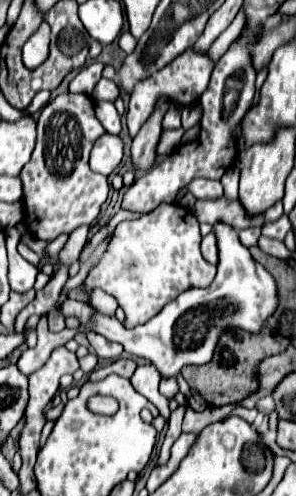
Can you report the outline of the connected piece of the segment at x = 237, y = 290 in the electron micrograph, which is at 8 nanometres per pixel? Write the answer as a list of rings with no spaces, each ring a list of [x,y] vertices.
[[[217,223],[215,225],[215,235],[217,235],[217,245],[219,245],[219,265],[217,265],[217,275],[213,279],[213,283],[205,289],[187,289],[183,291],[175,301],[171,301],[169,305],[163,307],[163,311],[159,315],[155,315],[151,321],[147,321],[145,325],[139,325],[135,329],[127,329],[123,327],[115,317],[105,317],[101,313],[95,313],[93,317],[93,323],[83,329],[63,329],[61,333],[51,333],[47,329],[47,319],[43,317],[37,325],[37,335],[39,335],[39,341],[37,341],[37,347],[33,349],[27,349],[21,353],[19,361],[17,361],[17,367],[23,375],[29,375],[33,371],[37,371],[47,359],[49,355],[53,353],[53,349],[65,345],[69,339],[73,339],[73,335],[77,331],[95,331],[95,333],[101,333],[105,335],[109,341],[117,341],[125,347],[127,353],[131,355],[137,355],[137,357],[143,357],[143,359],[149,359],[163,377],[173,377],[177,371],[181,371],[181,367],[185,365],[205,365],[209,363],[209,359],[213,359],[213,351],[217,349],[217,339],[221,339],[221,335],[225,331],[231,329],[243,329],[243,331],[249,331],[249,333],[259,333],[265,329],[265,319],[269,319],[269,315],[273,315],[273,311],[277,311],[277,303],[279,303],[279,291],[277,291],[277,283],[273,279],[273,275],[263,267],[263,265],[257,265],[255,259],[251,257],[249,249],[243,247],[243,243],[239,241],[237,233],[223,225],[223,223]]]

